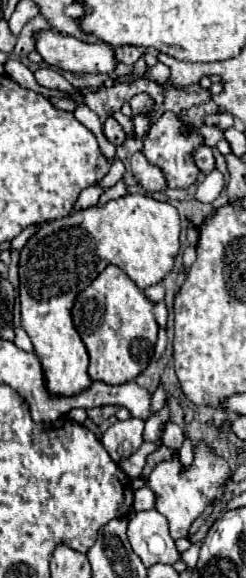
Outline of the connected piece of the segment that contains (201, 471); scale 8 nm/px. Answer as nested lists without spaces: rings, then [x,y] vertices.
[[[203,441],[197,443],[193,455],[195,457],[189,469],[183,469],[179,457],[173,457],[169,461],[161,461],[147,479],[147,487],[155,493],[155,509],[167,517],[173,539],[187,537],[191,523],[203,513],[203,509],[209,503],[223,501],[225,483],[229,481],[229,463],[223,457],[215,455]]]

